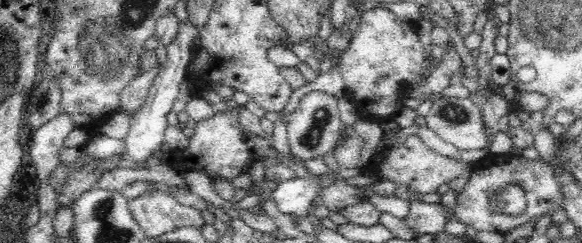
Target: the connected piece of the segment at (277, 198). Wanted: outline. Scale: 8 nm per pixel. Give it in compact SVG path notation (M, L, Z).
M297 174L292 179L279 183L272 193L263 194L261 203L271 198L282 213L289 213L298 218L310 213L308 208L318 195L320 195L320 174L312 174L309 178L302 178Z

